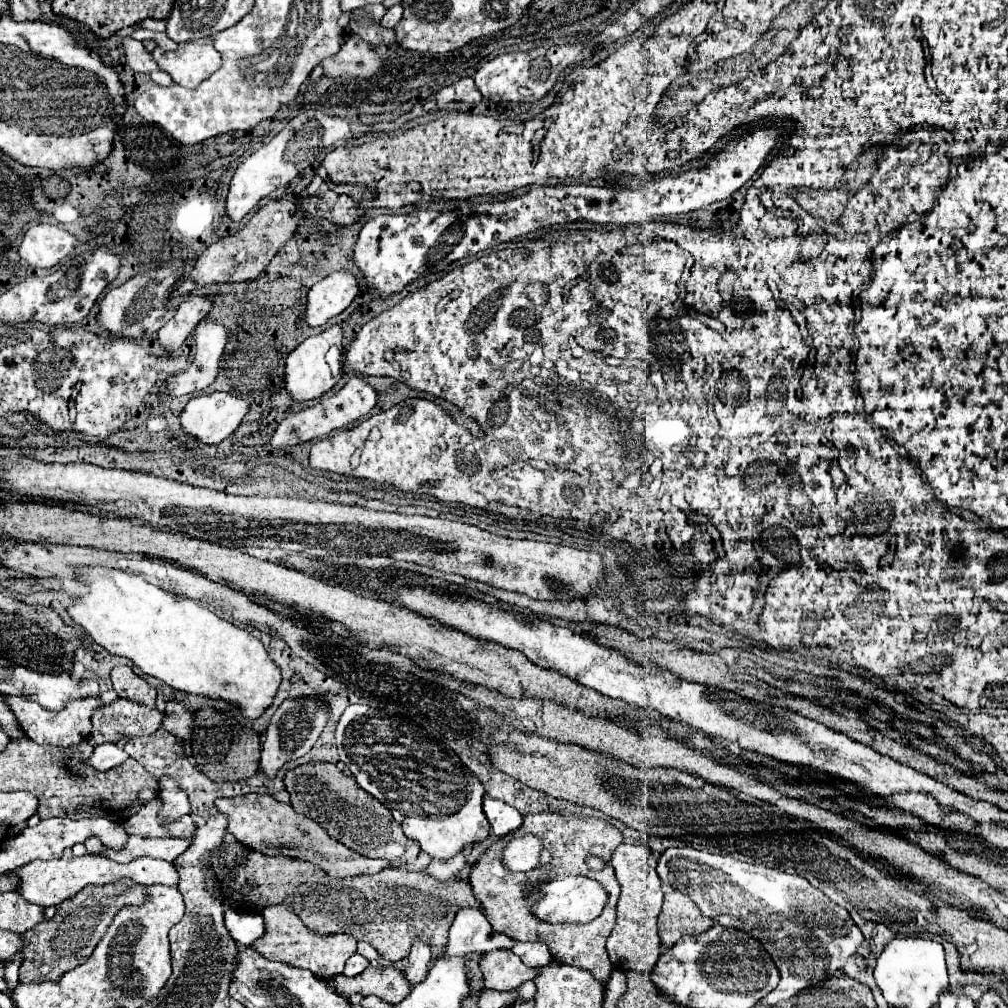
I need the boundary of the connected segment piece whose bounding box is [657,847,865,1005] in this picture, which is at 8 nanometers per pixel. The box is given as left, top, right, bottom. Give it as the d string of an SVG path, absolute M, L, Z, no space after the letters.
M669 847L665 853L661 853L657 873L663 883L687 893L691 901L699 905L705 917L711 917L715 923L721 923L725 927L743 929L763 943L763 947L769 951L781 973L779 985L767 997L763 997L765 1005L777 1005L781 1001L787 1001L795 997L799 991L835 975L865 939L855 921L851 919L849 911L833 903L825 893L815 889L801 875L789 875L767 865L739 861L731 855L709 853L691 847Z

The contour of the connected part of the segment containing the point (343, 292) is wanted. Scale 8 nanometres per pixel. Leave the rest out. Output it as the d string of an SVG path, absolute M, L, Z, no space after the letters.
M349 269L329 273L309 291L307 313L305 313L307 323L311 327L325 325L331 317L345 311L357 293L359 293L359 279Z

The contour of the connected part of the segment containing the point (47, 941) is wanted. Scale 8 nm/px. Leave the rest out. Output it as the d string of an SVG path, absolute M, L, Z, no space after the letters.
M127 877L107 885L83 887L75 897L63 901L57 907L53 919L39 923L35 929L29 929L25 933L27 945L23 949L25 959L19 969L19 981L57 981L67 969L75 969L77 965L89 959L89 955L93 953L95 945L103 939L119 909L127 905L143 905L147 899L147 887Z

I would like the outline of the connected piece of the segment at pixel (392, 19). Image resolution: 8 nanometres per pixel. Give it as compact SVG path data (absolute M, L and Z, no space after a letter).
M393 5L391 9L387 9L387 13L385 13L383 19L379 21L379 25L381 25L381 27L387 27L387 29L393 29L393 27L401 21L401 15L403 15L401 5Z

